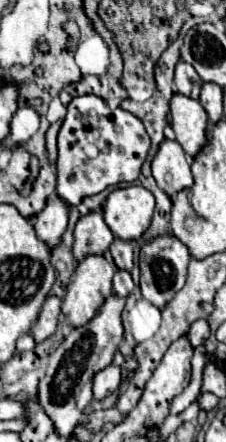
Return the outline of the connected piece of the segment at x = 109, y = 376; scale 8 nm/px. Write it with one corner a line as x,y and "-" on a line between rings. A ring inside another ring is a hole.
110,363
104,371
98,371
94,377
94,397
104,399
108,393
116,391
120,387
120,377
122,377
122,367

